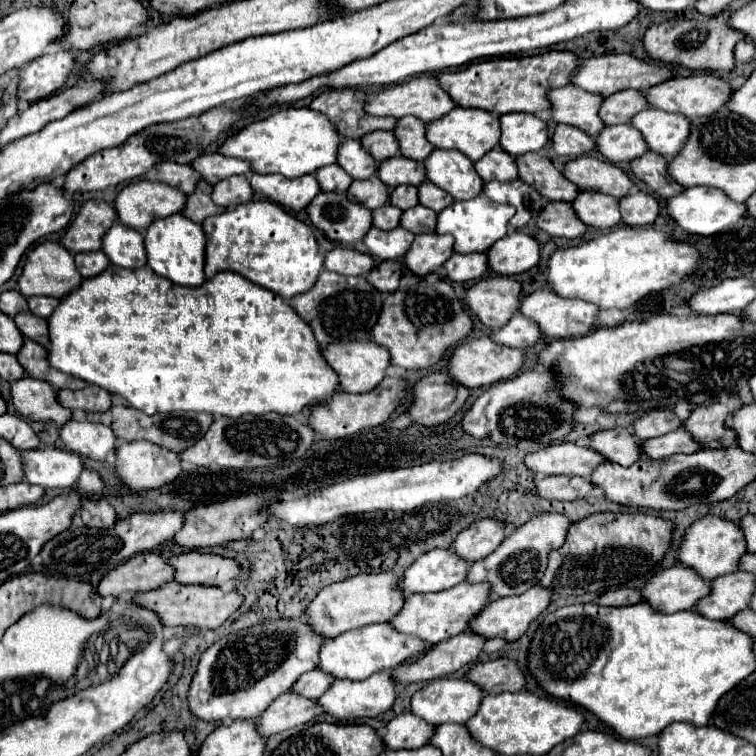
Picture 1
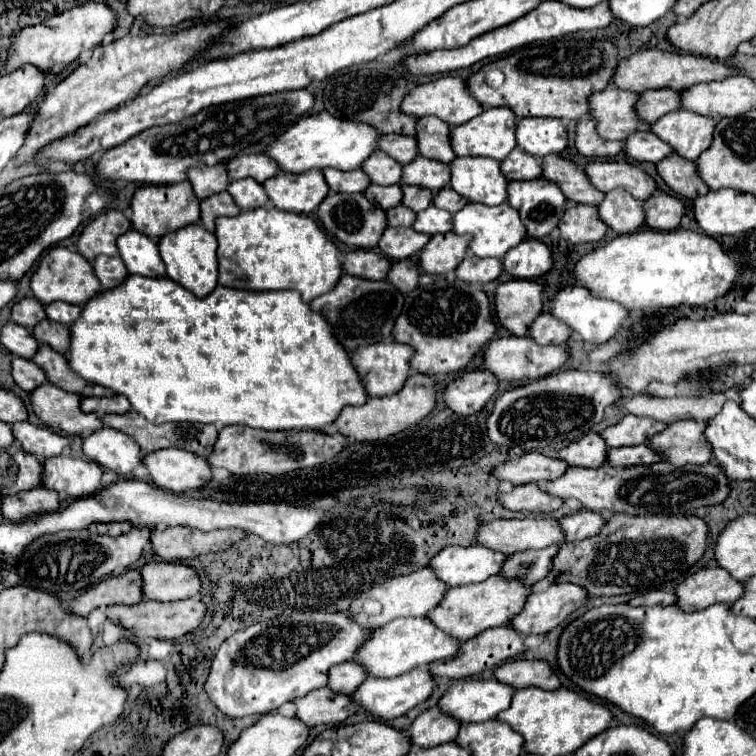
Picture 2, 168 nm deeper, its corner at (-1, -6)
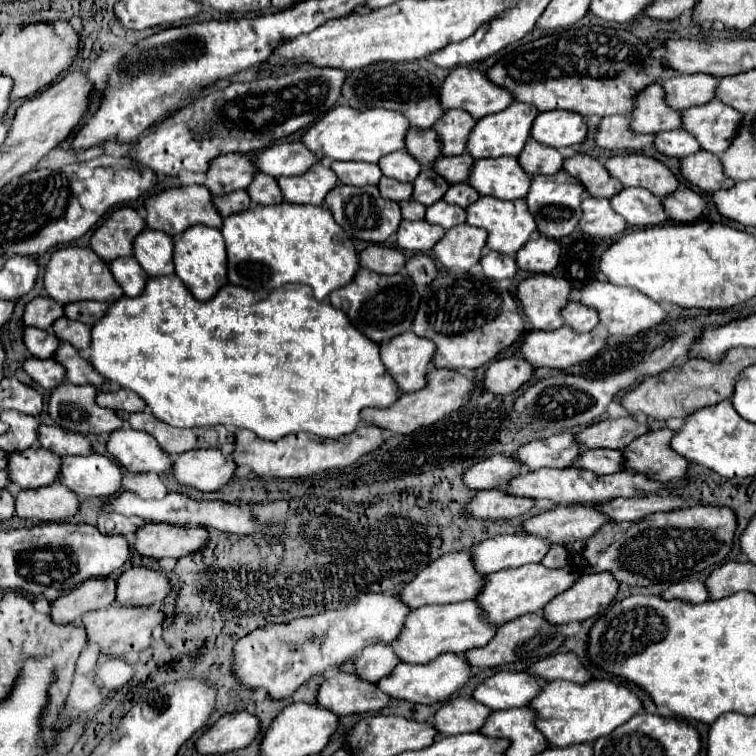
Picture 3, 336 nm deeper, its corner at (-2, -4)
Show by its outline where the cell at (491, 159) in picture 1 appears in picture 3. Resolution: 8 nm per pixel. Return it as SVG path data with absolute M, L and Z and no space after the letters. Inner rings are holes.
M528 139L522 153L518 155L520 167L532 177L534 175L552 175L552 173L560 171L562 161L564 161L564 157L556 149L538 145L538 141L534 141L534 139Z

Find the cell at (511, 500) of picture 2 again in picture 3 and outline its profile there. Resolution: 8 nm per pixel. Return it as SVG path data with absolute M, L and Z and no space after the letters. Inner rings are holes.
M490 489L478 491L468 505L472 517L478 519L510 519L528 513L534 507L534 499L528 497L514 497L504 489Z

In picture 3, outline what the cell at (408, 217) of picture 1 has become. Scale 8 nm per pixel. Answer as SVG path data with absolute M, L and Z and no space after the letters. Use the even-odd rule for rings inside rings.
M438 201L434 205L430 205L426 209L426 221L428 223L434 223L434 225L440 225L442 229L452 229L456 227L458 223L464 223L466 221L466 211L458 205L450 205L446 201Z

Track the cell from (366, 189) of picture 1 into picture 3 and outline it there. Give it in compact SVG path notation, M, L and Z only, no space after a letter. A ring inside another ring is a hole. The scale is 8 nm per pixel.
M388 177L380 179L378 189L380 189L380 195L390 199L390 201L404 201L412 195L412 185L410 183L398 183L398 181L388 179Z

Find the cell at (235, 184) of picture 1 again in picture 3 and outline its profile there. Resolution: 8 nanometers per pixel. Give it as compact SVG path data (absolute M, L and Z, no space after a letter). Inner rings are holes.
M256 173L254 181L246 189L254 205L274 205L282 203L282 195L278 189L278 183L272 177L266 177L264 173Z

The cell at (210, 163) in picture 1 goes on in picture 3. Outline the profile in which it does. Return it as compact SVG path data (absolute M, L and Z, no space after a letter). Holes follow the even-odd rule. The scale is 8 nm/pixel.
M300 141L272 145L260 153L254 153L252 161L260 173L270 175L274 179L304 173L308 165L318 163L314 161L314 157L310 157L310 153L306 153L306 147Z

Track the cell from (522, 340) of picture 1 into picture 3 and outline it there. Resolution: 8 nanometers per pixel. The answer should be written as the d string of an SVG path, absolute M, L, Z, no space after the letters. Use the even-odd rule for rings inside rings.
M568 303L562 311L560 311L564 325L572 327L574 333L586 333L592 331L598 325L598 315L594 313L594 309L586 309L584 305L578 303Z

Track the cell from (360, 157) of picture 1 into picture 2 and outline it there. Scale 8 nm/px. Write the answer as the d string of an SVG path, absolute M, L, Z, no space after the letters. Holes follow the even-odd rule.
M375 151L361 165L361 169L369 175L371 183L377 183L377 185L399 185L401 183L403 165L399 165L393 157L389 157L383 151Z

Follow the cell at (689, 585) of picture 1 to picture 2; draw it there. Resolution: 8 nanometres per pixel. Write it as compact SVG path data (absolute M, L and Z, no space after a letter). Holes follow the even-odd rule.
M705 567L687 577L677 589L677 605L685 611L707 609L715 603L735 603L745 591L743 583L733 579L721 567Z

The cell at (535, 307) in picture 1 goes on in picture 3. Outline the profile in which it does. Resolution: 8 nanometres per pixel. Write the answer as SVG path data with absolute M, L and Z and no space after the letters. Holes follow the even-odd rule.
M592 281L588 285L582 287L578 303L594 309L600 317L600 325L610 331L612 335L636 335L656 323L660 323L666 317L666 311L662 305L650 301L646 295L638 293L636 289L630 287L618 287L618 285L610 285L608 281Z

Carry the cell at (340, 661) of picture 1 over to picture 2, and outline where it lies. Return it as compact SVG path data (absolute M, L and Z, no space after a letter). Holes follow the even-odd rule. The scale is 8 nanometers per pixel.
M403 617L375 629L371 639L359 649L355 661L363 665L373 677L397 677L415 667L427 667L435 661L453 657L459 651L459 645L459 639L445 635L445 631L439 627L433 627L427 617Z

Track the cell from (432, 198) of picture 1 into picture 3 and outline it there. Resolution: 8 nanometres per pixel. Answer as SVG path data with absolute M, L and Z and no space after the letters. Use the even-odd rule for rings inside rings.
M456 183L456 185L450 185L446 195L444 195L444 201L446 203L454 203L458 207L468 207L470 203L474 203L480 195L468 185L468 183Z

